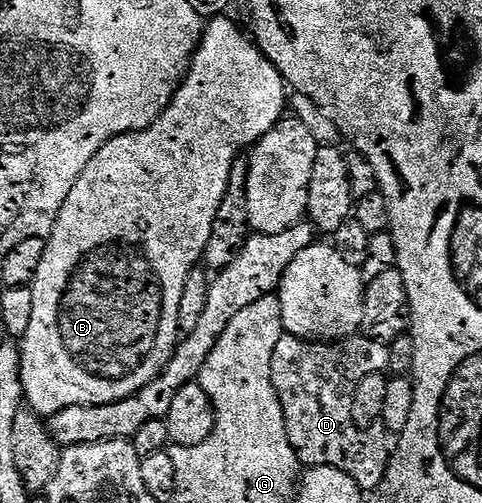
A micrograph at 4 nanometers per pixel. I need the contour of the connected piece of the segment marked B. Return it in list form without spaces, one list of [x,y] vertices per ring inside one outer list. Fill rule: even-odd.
[[[229,16],[208,19],[207,25],[201,31],[201,40],[197,43],[193,59],[189,61],[189,70],[181,79],[181,85],[163,113],[145,130],[107,140],[107,144],[103,144],[103,148],[99,148],[99,152],[91,156],[91,164],[83,168],[79,180],[75,180],[75,188],[71,188],[67,200],[63,200],[63,208],[57,214],[55,228],[45,243],[43,260],[39,260],[39,268],[31,283],[31,320],[27,324],[25,337],[19,342],[23,402],[24,405],[29,405],[26,407],[32,413],[42,419],[48,420],[53,414],[72,406],[102,406],[133,395],[157,377],[176,350],[179,341],[179,296],[183,296],[183,282],[187,280],[190,272],[198,269],[199,263],[205,257],[207,240],[211,240],[211,228],[215,224],[215,212],[219,212],[219,204],[229,187],[231,168],[259,139],[274,130],[286,113],[284,110],[287,87],[284,78],[267,61],[252,37],[242,27],[241,30]]]

